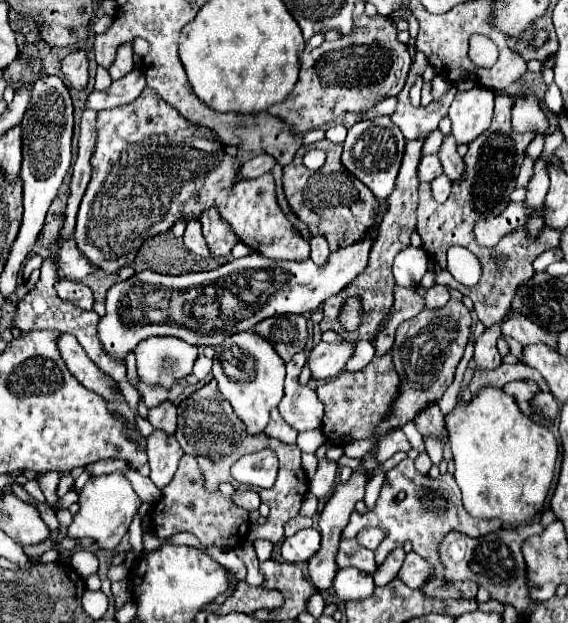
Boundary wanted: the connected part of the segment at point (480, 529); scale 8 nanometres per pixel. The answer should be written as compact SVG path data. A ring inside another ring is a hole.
M403 459L397 467L393 467L391 471L385 473L385 481L379 493L379 499L373 507L373 511L369 511L364 515L360 515L354 510L350 516L349 523L341 534L341 540L351 539L365 528L372 525L379 529L387 529L387 537L381 541L379 549L375 551L375 559L377 565L383 563L383 559L387 557L387 553L395 547L403 547L405 541L413 543L413 551L417 555L421 555L423 559L429 561L429 565L435 569L435 578L432 577L420 589L423 595L427 597L435 597L435 599L475 599L478 592L478 585L473 581L459 581L459 583L451 583L445 585L443 581L443 567L437 555L437 545L439 541L449 533L449 531L461 531L469 537L481 537L487 533L495 533L497 529L501 529L501 521L479 521L475 517L471 517L461 503L461 491L453 479L451 473L439 475L437 479L433 479L431 475L423 475L413 467L411 459Z

